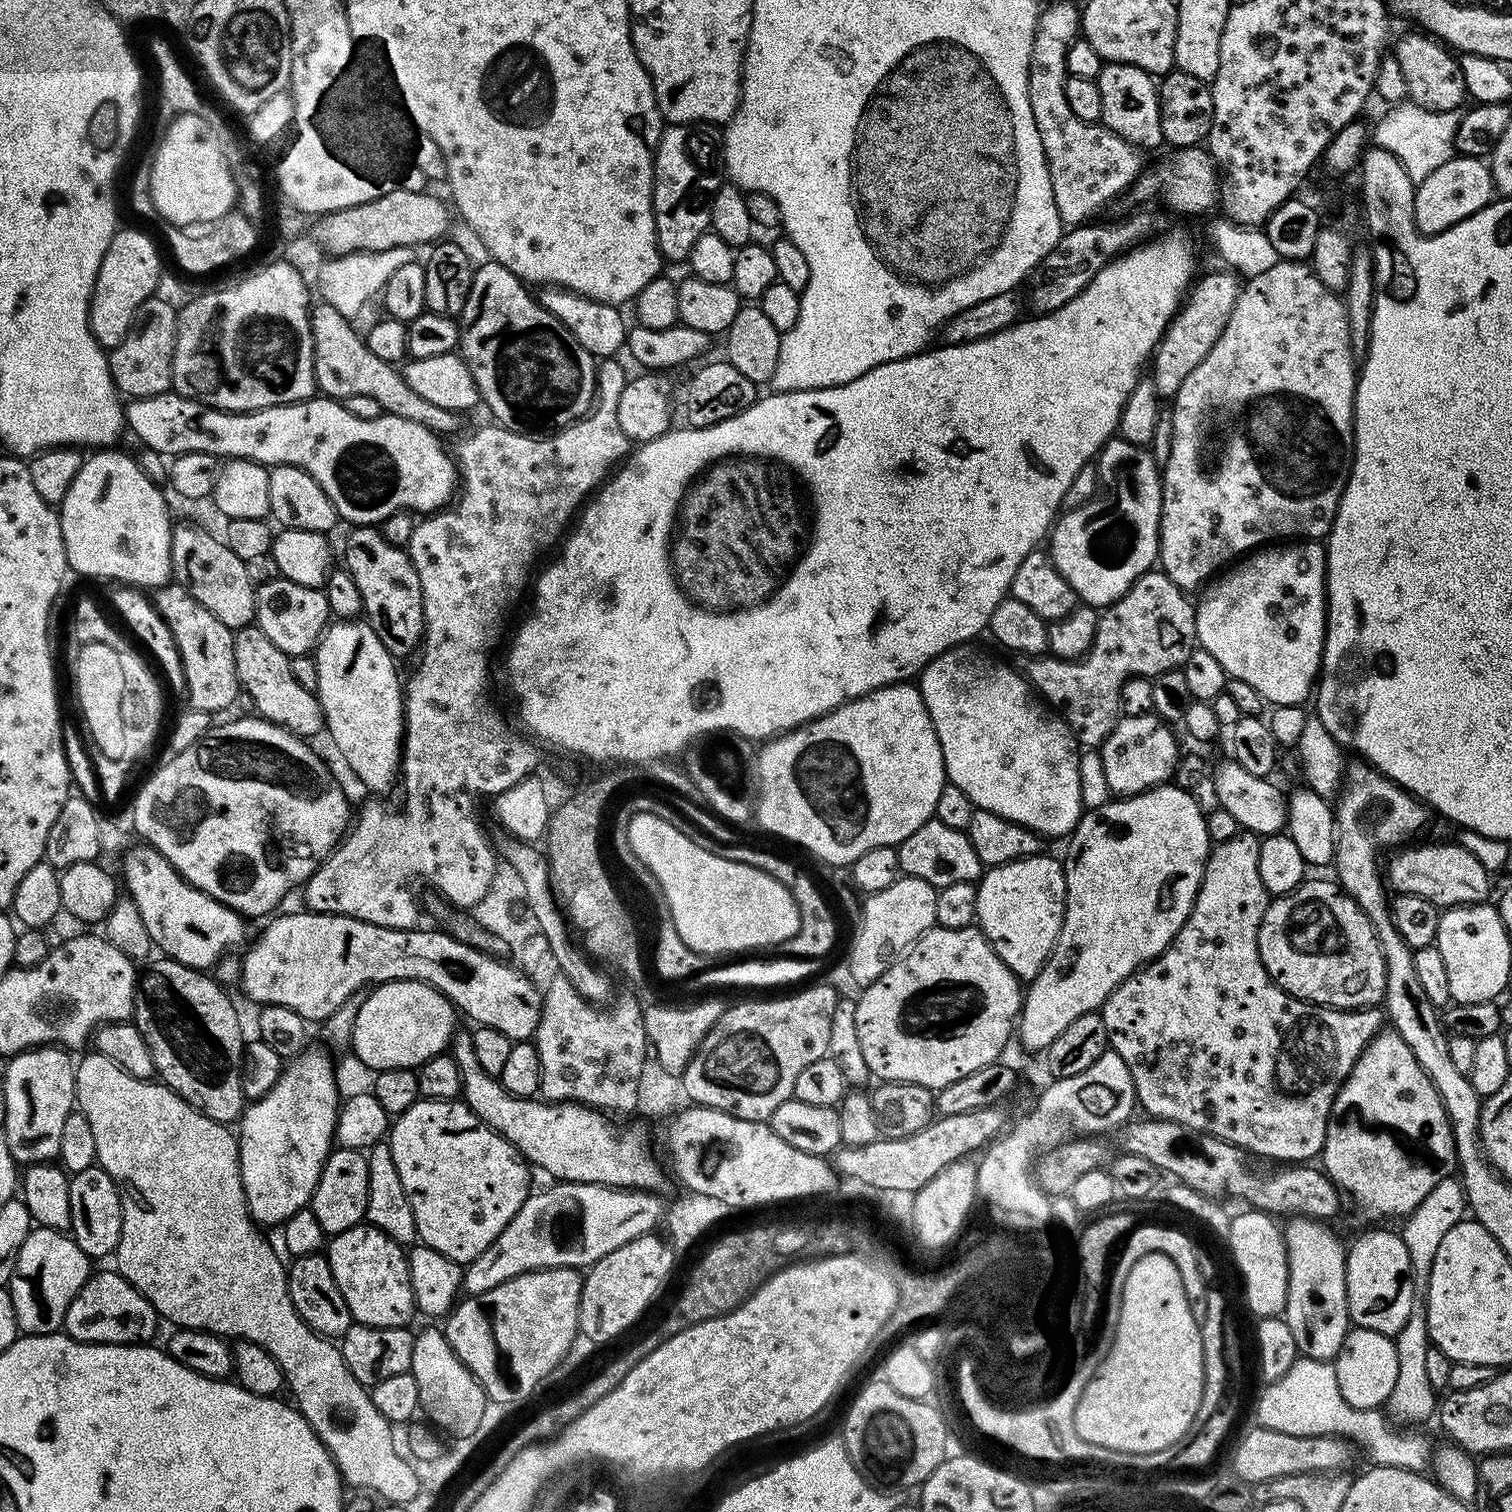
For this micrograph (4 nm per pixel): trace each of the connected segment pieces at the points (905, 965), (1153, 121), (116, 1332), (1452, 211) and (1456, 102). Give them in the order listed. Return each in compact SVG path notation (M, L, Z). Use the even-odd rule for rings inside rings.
M937 926L930 929L929 932L925 932L924 937L916 941L903 958L897 960L895 964L891 964L886 970L886 974L882 974L882 978L878 978L873 984L867 985L860 992L856 1000L858 1043L862 1046L862 1055L866 1057L868 1071L877 1081L901 1080L902 1082L917 1084L923 1088L939 1090L950 1086L951 1083L958 1082L959 1079L966 1078L967 1075L974 1074L975 1071L982 1070L983 1067L997 1063L1003 1057L1000 1055L1003 1054L1008 1039L1011 1036L1013 1039L1021 1007L1021 981L1017 980L1016 975L1008 969L1006 962L1002 962L1002 958L998 958L998 954L994 954L990 942L985 938L979 927L950 930Z
M1105 63L1095 79L1102 94L1100 120L1117 138L1135 144L1141 150L1161 147L1164 144L1160 121L1160 94L1158 84L1149 73L1138 66Z
M93 1271L74 1298L74 1302L70 1302L66 1310L63 1331L82 1344L148 1344L155 1341L152 1339L156 1336L156 1323L158 1317L154 1306L150 1306L146 1297L137 1288L130 1286L130 1282L126 1282L126 1278L122 1278L119 1272Z
M1453 155L1438 170L1426 176L1414 188L1414 222L1416 231L1433 236L1453 228L1458 222L1470 218L1478 210L1492 203L1492 169L1483 159L1474 156Z
M1416 32L1402 37L1397 42L1396 48L1394 44L1394 54L1398 58L1398 66L1402 66L1402 78L1406 78L1411 103L1428 108L1430 111L1459 109L1463 105L1463 100L1466 100L1464 75L1460 69L1459 59L1441 41L1431 35Z

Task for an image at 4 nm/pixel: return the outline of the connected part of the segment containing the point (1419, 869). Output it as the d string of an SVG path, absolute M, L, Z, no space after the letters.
M1460 843L1408 847L1393 851L1387 857L1388 864L1386 860L1386 884L1393 893L1426 898L1426 902L1434 902L1434 906L1441 910L1483 904L1489 899L1493 877L1486 866L1482 866L1482 862L1478 862L1478 858L1474 858L1474 854L1470 854L1470 850L1463 848Z

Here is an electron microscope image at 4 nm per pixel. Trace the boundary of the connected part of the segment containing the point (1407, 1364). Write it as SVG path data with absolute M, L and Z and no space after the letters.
M1449 1178L1438 1182L1426 1198L1412 1211L1412 1215L1403 1221L1402 1235L1406 1242L1406 1250L1410 1254L1410 1270L1412 1271L1411 1312L1406 1325L1394 1338L1398 1350L1398 1380L1394 1382L1390 1398L1386 1405L1387 1413L1398 1422L1420 1422L1431 1413L1435 1413L1438 1398L1436 1391L1428 1380L1426 1356L1432 1352L1431 1340L1428 1338L1428 1296L1430 1286L1430 1270L1434 1266L1434 1254L1438 1254L1438 1246L1442 1238L1459 1220L1466 1216L1466 1197L1464 1185L1459 1179Z

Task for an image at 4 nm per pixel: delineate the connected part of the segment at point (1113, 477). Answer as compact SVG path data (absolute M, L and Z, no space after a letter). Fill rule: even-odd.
M1119 438L1109 440L1098 453L1098 484L1100 489L1091 500L1081 508L1067 509L1053 523L1046 548L1052 565L1058 574L1062 574L1062 578L1066 578L1066 582L1070 582L1077 597L1085 605L1103 610L1109 604L1121 600L1133 582L1157 563L1160 555L1160 511L1164 501L1164 485L1161 469L1157 467L1151 451Z

